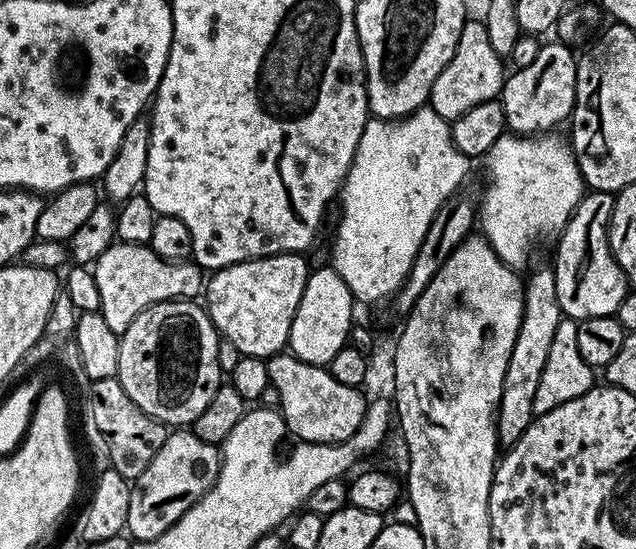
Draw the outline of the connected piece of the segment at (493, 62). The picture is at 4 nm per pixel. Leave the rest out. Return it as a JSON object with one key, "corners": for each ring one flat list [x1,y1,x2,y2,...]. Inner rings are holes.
{"corners":[[468,18,463,24,461,38,457,38,457,50,453,50,453,58,449,58,449,66,445,66,445,70,437,74,437,82,433,82,429,107,450,122,465,114,465,110,473,110,473,106,481,106,481,102,496,99,503,90,503,64,504,57,493,50,489,30,485,30,482,19]]}

